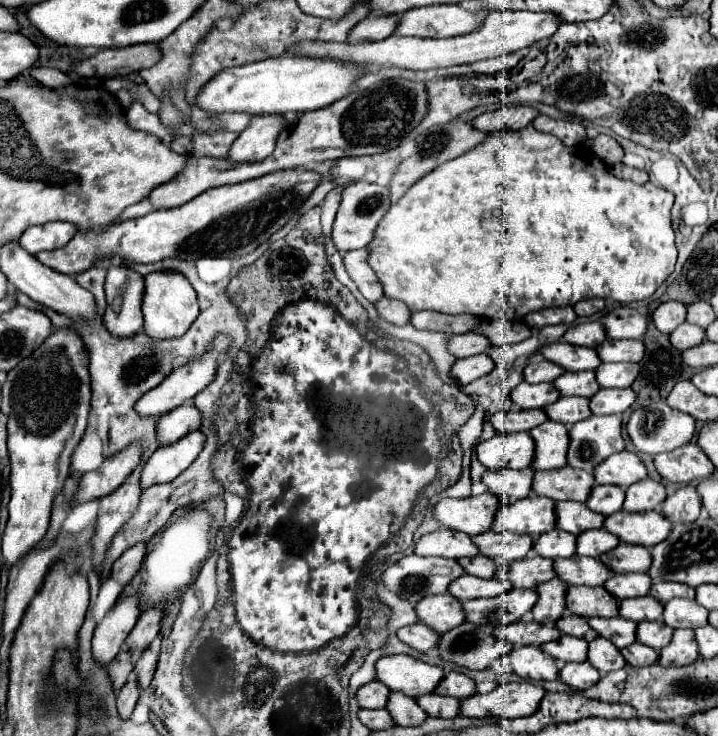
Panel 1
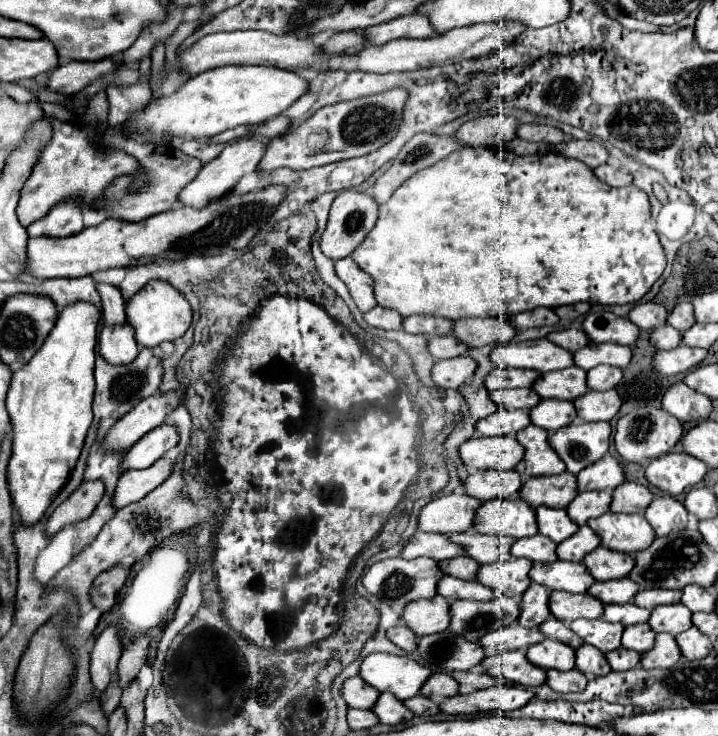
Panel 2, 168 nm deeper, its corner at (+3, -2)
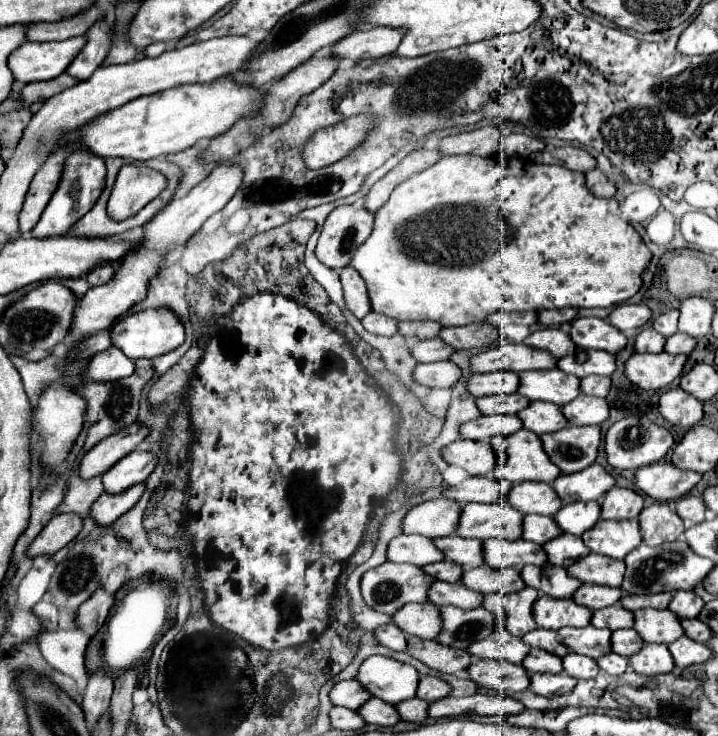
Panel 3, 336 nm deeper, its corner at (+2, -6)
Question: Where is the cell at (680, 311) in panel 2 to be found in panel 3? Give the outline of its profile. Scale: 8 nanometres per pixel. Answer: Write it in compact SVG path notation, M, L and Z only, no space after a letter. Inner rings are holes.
M677 309L659 315L659 317L653 321L653 329L655 329L657 333L661 333L663 337L669 337L671 333L677 331L677 317L679 317L679 311L677 311Z

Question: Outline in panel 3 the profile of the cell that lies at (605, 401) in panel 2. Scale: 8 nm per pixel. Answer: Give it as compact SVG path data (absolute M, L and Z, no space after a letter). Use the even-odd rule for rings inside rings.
M579 395L571 403L561 407L569 425L601 425L609 417L607 401L601 397Z

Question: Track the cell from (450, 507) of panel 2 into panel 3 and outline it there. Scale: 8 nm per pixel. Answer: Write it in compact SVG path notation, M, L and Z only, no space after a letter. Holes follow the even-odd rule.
M439 497L419 503L403 517L403 533L417 533L429 539L451 535L457 529L461 505Z

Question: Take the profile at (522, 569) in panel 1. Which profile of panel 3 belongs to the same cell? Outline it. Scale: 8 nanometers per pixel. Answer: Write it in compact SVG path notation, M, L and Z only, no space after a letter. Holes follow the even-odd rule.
M481 565L463 573L461 583L467 589L477 593L515 593L525 587L517 569L491 569L489 565Z

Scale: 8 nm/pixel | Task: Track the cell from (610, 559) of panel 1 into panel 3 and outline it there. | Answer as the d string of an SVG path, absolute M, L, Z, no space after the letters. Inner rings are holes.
M589 553L589 555L577 559L573 565L569 565L567 573L571 573L571 577L579 579L581 583L621 587L625 565L619 559Z

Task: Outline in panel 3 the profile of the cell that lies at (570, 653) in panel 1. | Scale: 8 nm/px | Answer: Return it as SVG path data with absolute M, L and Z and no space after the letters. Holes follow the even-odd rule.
M531 649L521 665L525 667L525 671L529 675L531 673L559 673L559 671L563 671L561 659L551 653L543 653L541 649Z

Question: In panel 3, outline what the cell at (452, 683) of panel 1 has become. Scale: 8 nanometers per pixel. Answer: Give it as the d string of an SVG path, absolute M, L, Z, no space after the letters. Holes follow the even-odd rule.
M421 677L419 679L419 687L417 687L419 699L433 703L433 701L439 701L447 695L451 695L451 687L443 679L439 679L439 677Z

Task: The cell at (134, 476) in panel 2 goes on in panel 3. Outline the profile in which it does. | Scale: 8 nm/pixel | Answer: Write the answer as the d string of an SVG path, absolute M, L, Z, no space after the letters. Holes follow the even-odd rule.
M135 485L135 489L127 489L127 493L117 493L117 495L103 493L91 505L89 517L93 517L97 525L111 525L123 513L127 513L139 501L141 495L143 495L143 485Z

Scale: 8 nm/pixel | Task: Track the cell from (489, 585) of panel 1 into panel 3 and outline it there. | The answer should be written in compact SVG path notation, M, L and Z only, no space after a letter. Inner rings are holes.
M443 581L431 583L427 599L437 607L453 605L459 609L475 609L483 603L483 595L467 589L463 583L443 583Z

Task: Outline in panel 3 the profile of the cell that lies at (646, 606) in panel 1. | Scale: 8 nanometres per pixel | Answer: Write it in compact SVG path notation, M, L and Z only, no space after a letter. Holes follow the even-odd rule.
M613 605L613 607L607 607L607 609L597 609L597 611L593 611L591 625L607 627L611 631L623 629L623 627L633 627L633 613L623 609L621 605Z

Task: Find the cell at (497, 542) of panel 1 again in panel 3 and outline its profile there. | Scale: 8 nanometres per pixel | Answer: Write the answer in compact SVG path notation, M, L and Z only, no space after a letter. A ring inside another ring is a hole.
M453 535L439 537L433 541L439 551L443 551L445 559L461 565L463 569L473 569L483 565L483 543L479 539L463 539Z

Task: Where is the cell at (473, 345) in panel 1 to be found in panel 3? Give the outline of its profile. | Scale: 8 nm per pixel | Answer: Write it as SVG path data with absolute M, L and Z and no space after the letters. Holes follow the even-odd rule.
M439 337L427 339L427 341L417 341L411 345L411 355L417 359L417 363L443 361L443 359L449 359L451 353L453 353L453 349L447 347L447 343L439 341Z

